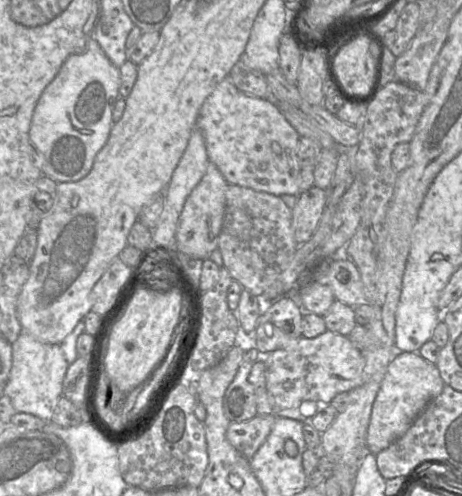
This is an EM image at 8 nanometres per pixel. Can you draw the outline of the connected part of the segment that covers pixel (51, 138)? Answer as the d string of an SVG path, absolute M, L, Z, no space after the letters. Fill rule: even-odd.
M95 38L86 48L70 55L35 106L29 130L43 175L58 182L74 182L91 170L95 157L106 144L113 125L112 111L119 99L121 77Z

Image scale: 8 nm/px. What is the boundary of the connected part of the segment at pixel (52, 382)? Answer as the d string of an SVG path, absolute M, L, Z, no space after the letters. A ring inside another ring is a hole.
M21 332L12 346L12 367L3 394L7 395L17 412L32 414L52 422L54 409L62 396L63 380L68 369L59 344L43 343Z

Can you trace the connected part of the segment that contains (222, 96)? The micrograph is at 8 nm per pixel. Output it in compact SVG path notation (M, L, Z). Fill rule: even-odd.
M226 78L220 81L205 99L195 129L203 134L209 161L214 163L227 183L248 187L276 196L299 196L301 166L297 156L300 136L270 98L258 98L239 91Z

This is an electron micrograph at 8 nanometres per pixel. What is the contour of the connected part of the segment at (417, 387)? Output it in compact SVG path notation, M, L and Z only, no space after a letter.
M396 352L374 400L366 434L368 452L378 454L403 436L427 404L443 390L444 383L438 367L418 352Z

